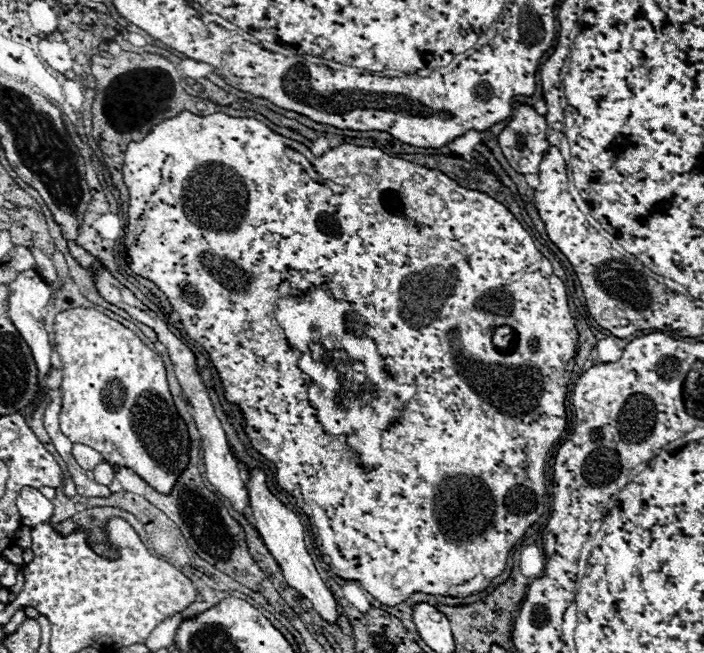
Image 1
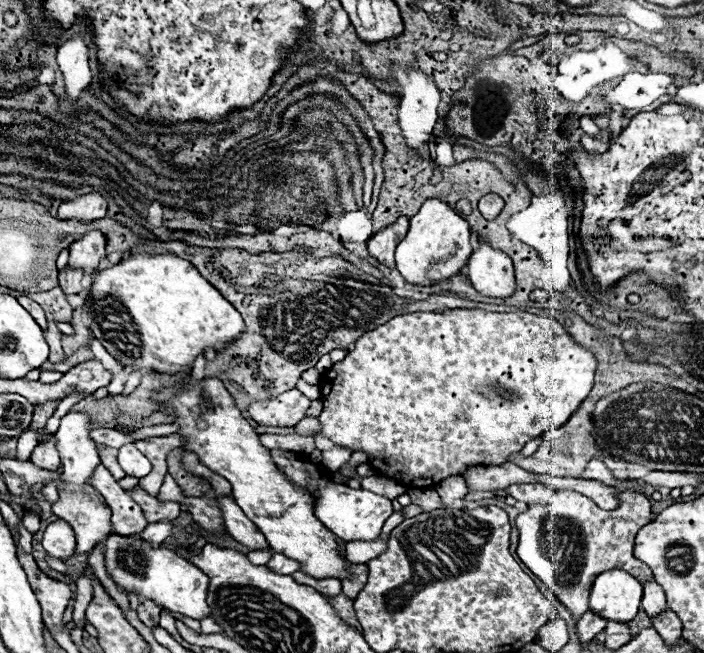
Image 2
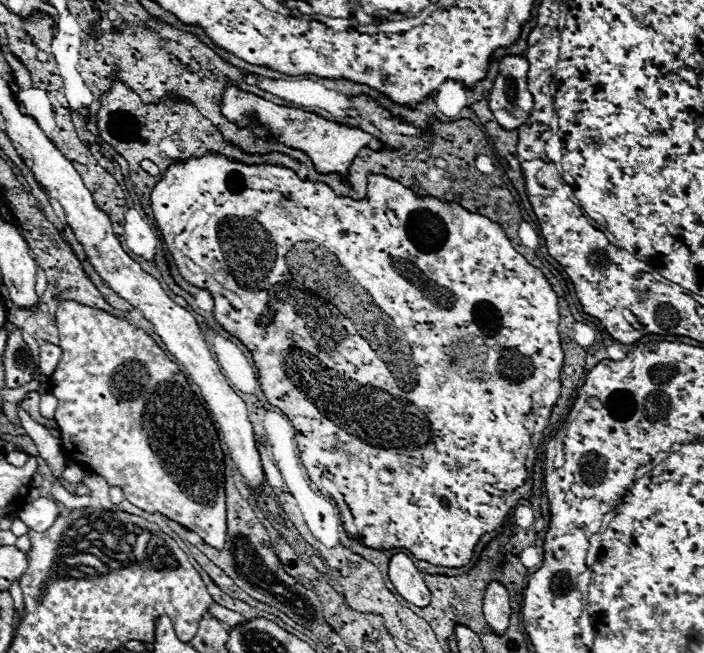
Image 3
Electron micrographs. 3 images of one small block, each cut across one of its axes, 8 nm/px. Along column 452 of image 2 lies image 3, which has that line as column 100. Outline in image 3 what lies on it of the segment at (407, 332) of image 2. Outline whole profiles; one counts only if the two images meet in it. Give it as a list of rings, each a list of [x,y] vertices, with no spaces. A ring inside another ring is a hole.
[[[62,300],[56,310],[62,360],[50,376],[48,386],[58,398],[54,420],[60,428],[66,456],[90,466],[110,486],[124,490],[134,506],[164,514],[184,528],[196,532],[208,546],[220,550],[226,542],[226,494],[224,454],[218,432],[190,390],[184,372],[172,362],[148,332],[118,320],[104,310],[84,306],[76,300]]]

